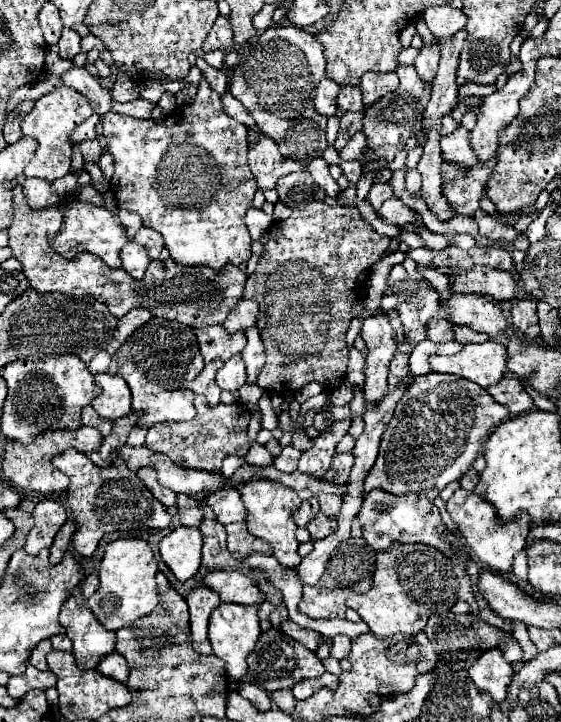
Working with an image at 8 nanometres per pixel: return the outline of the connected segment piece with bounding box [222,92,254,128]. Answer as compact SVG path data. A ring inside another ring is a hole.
M226 92L226 94L222 96L222 102L224 102L224 106L226 106L226 110L228 110L230 116L234 116L236 120L240 120L240 122L246 124L248 128L254 126L254 118L248 114L248 110L242 106L242 102L236 100L230 92Z

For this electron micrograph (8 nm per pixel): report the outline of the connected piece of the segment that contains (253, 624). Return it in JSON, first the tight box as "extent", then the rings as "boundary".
{"extent":[208,604,260,680],"boundary":[[[220,604],[208,624],[208,638],[212,644],[214,654],[224,660],[226,672],[232,680],[240,680],[246,674],[246,656],[254,650],[254,644],[260,636],[260,620],[258,620],[258,606],[242,606],[242,604]]]}

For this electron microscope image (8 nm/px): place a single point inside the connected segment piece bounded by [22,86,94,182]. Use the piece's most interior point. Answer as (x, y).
(53, 119)

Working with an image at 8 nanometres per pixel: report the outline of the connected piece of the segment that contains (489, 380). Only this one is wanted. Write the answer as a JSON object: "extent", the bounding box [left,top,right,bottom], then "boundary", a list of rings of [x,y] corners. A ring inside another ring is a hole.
{"extent":[430,340,506,388],"boundary":[[[494,340],[484,344],[464,344],[458,354],[430,356],[430,366],[432,372],[456,374],[488,388],[506,372],[506,348]]]}

